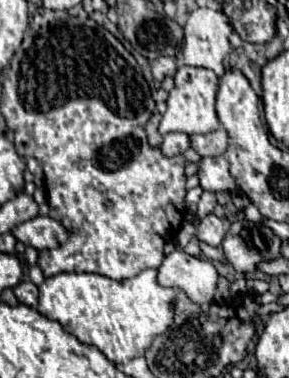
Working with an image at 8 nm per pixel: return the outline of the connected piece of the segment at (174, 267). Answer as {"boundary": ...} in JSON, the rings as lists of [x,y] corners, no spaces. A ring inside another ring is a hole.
{"boundary":[[[176,249],[166,255],[158,267],[158,283],[162,287],[182,289],[190,301],[202,305],[214,299],[218,285],[218,271],[208,259],[198,259]]]}

